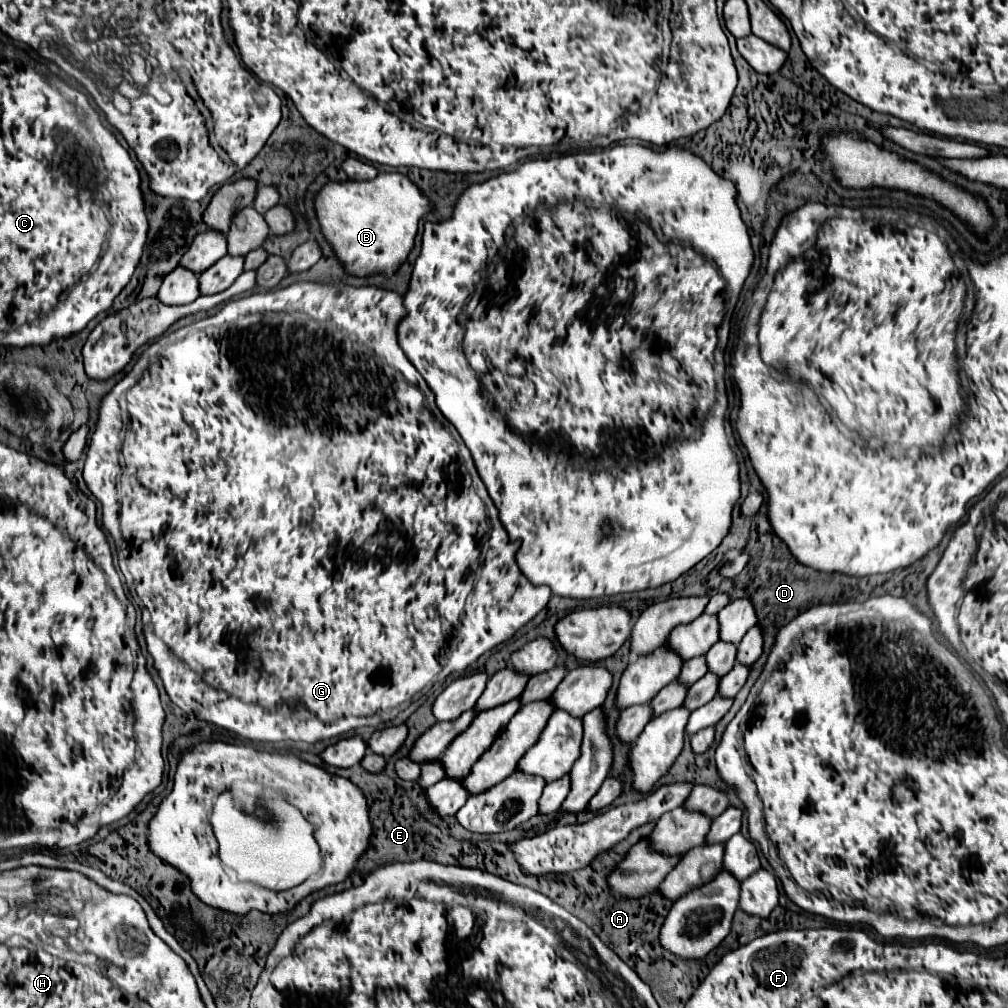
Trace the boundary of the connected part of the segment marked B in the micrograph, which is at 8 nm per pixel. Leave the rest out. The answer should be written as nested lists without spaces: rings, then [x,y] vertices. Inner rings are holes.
[[[398,172],[380,173],[372,181],[328,183],[316,197],[316,215],[324,235],[340,261],[346,263],[346,271],[358,277],[372,273],[392,275],[408,257],[418,221],[426,213],[426,199],[418,187]]]

